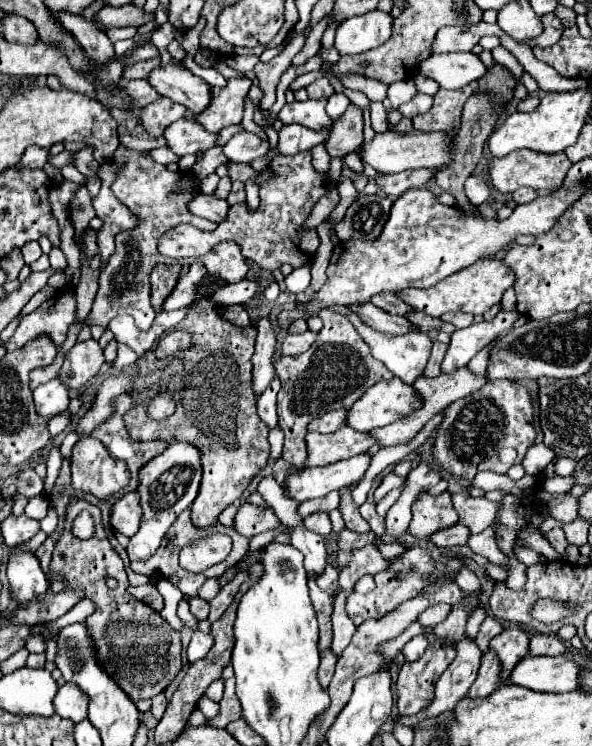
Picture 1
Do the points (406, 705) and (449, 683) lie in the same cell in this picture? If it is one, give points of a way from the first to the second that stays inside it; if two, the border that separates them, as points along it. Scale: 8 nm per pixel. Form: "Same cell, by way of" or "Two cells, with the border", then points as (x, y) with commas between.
Two cells, with the border (399, 717), (419, 714), (433, 703), (437, 696), (437, 681), (456, 657), (457, 650), (455, 646)

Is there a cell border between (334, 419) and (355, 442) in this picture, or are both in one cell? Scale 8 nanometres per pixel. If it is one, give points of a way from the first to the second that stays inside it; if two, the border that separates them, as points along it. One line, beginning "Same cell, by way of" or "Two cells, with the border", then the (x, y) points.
Two cells, with the border (308, 432), (314, 431), (324, 434), (334, 433), (335, 431), (338, 431), (343, 425), (346, 424)

